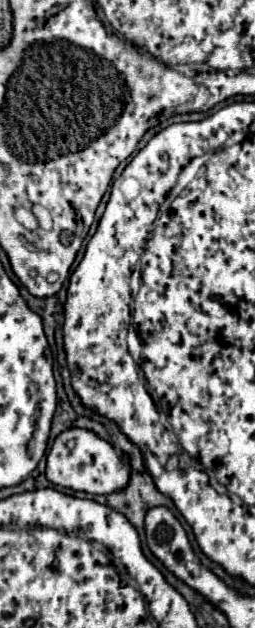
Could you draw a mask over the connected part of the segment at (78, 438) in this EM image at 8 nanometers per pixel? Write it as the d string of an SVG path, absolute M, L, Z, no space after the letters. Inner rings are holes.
M70 427L62 431L48 455L46 455L46 477L54 485L72 489L72 491L84 491L90 495L110 495L124 491L130 483L130 459L126 453L114 449L108 441L98 437L94 431Z

